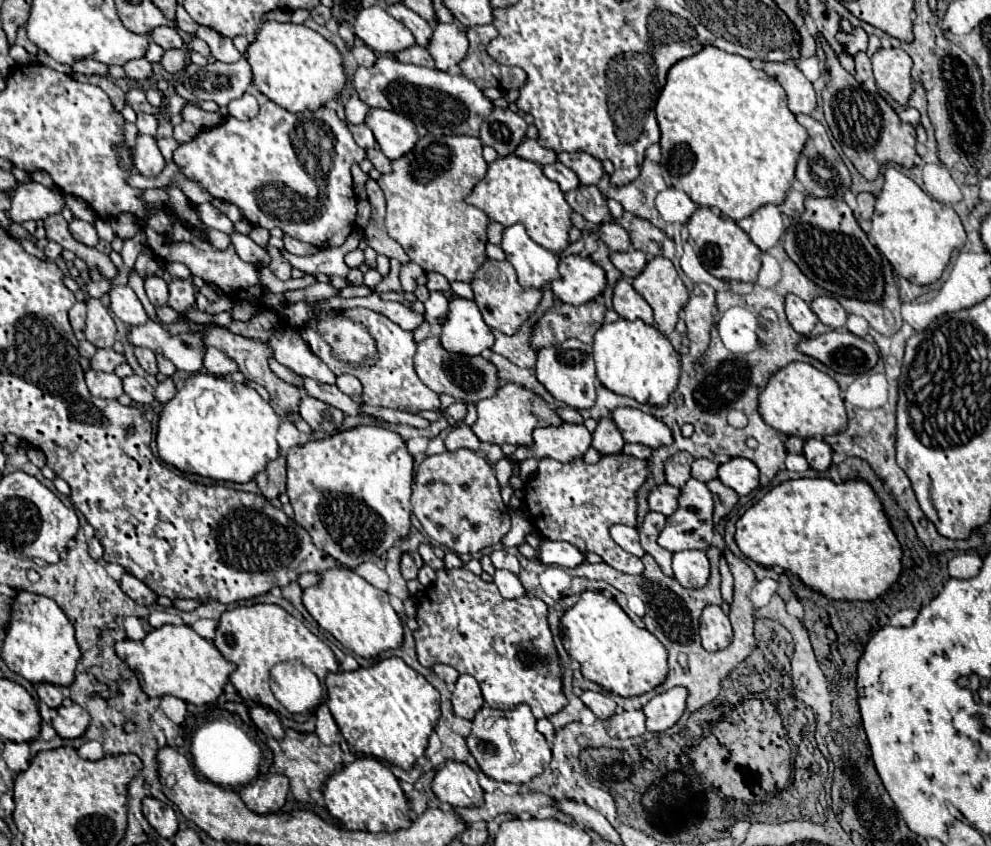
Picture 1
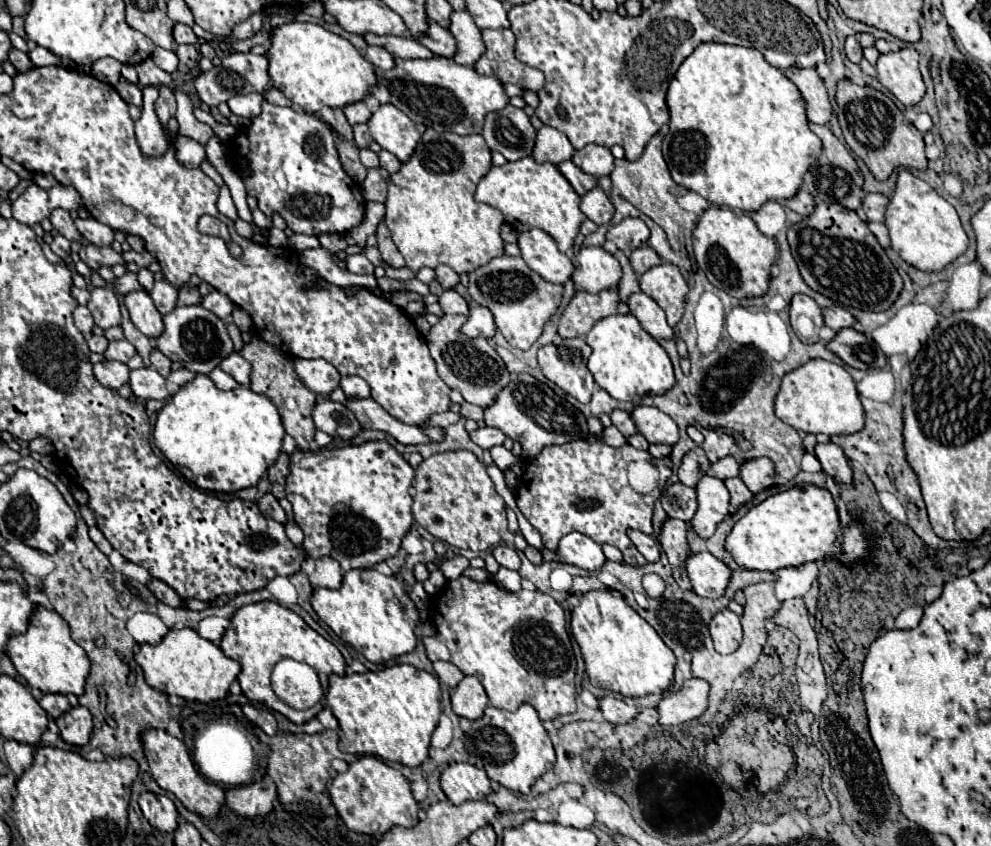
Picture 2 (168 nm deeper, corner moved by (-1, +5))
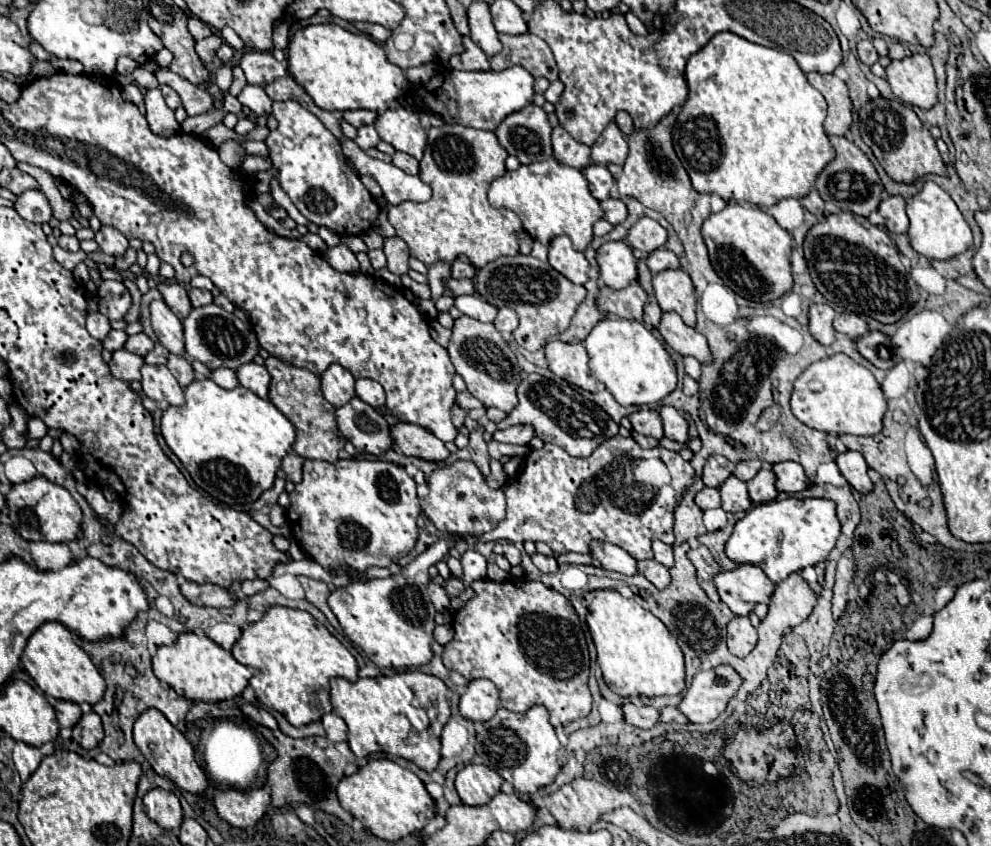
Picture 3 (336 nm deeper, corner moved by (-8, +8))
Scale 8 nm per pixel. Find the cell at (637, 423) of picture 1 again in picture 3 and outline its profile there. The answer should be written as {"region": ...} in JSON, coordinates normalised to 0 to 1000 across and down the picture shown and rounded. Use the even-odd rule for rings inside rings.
{"region":[[[667,480],[665,482],[665,492],[669,496],[669,506],[671,506],[671,518],[681,520],[685,525],[691,525],[695,520],[693,513],[693,496],[679,482],[679,480]]]}

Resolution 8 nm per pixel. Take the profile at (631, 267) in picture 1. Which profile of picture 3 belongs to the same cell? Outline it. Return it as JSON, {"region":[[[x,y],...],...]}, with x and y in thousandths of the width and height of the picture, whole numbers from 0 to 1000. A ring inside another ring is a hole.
{"region":[[[663,293],[653,303],[653,314],[659,324],[663,324],[673,317],[685,317],[685,305],[673,293]]]}

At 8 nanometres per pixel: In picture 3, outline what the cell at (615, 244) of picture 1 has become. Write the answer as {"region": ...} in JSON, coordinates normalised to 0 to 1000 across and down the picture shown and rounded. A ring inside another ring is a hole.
{"region":[[[653,255],[647,258],[641,267],[637,267],[637,272],[635,272],[633,279],[631,279],[631,286],[633,286],[637,293],[649,296],[651,300],[655,300],[655,298],[659,298],[661,293],[669,291],[671,284],[673,284],[671,270],[669,270],[665,262],[653,258]]]}

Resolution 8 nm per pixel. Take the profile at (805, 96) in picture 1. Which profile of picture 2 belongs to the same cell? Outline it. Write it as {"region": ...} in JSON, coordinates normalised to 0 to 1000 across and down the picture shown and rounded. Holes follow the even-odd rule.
{"region":[[[797,79],[791,86],[811,112],[815,143],[825,145],[825,148],[836,148],[836,143],[840,138],[840,122],[838,122],[838,115],[834,110],[831,96],[823,86],[823,82]]]}

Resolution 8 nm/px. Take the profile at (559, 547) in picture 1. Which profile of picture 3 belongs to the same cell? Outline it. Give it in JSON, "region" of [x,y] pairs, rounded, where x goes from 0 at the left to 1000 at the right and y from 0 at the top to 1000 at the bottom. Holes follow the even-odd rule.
{"region":[[[596,638],[594,641],[594,655],[596,660],[602,664],[602,669],[610,671],[610,674],[621,674],[627,678],[643,678],[643,667],[641,662],[625,645],[615,643],[615,641],[606,641],[606,638]]]}

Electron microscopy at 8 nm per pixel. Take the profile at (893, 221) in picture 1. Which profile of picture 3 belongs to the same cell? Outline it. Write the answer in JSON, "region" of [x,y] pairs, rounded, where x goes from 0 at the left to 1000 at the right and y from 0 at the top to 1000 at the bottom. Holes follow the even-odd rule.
{"region":[[[935,213],[921,234],[915,236],[915,255],[917,255],[917,288],[923,298],[941,305],[941,307],[960,307],[962,303],[974,298],[982,291],[982,277],[978,265],[974,262],[972,253],[968,251],[966,241],[960,236],[960,232],[943,215]]]}

